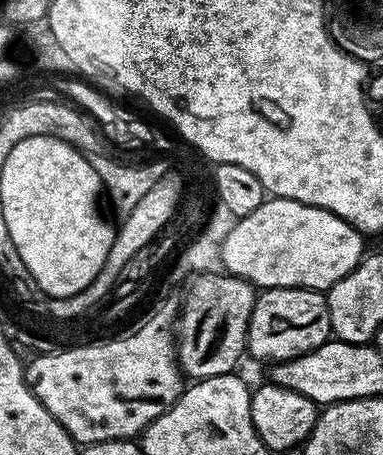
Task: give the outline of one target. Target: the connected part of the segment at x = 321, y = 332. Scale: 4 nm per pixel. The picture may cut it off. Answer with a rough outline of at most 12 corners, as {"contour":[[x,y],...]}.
{"contour":[[281,286],[255,297],[249,357],[265,364],[320,349],[325,293]]}

